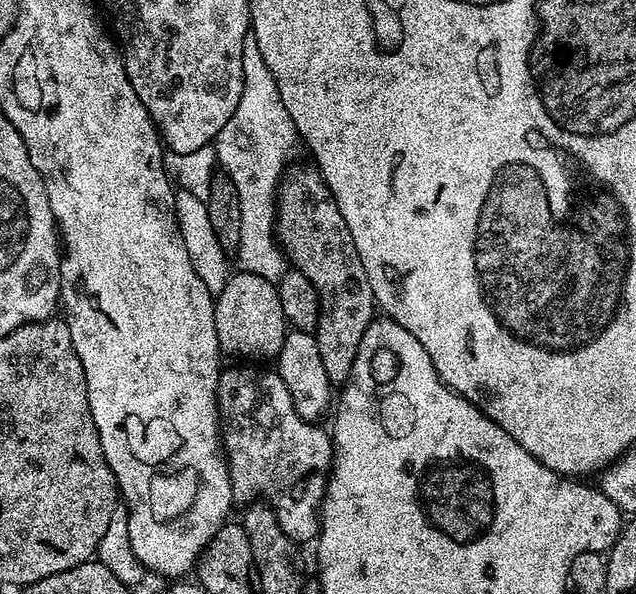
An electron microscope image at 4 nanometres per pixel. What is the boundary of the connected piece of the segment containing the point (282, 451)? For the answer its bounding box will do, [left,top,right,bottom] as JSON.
[218,364,334,544]

